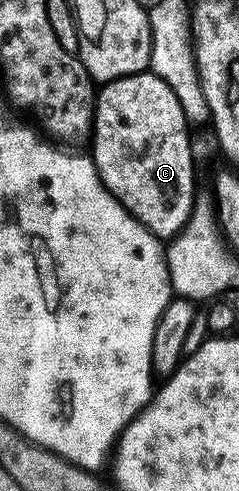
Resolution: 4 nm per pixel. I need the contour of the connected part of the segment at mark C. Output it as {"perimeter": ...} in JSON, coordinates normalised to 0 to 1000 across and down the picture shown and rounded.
{"perimeter":[[[640,147],[548,151],[431,169],[402,193],[402,246],[377,283],[377,320],[402,332],[439,383],[490,403],[619,466],[649,485],[715,489],[753,475],[803,436],[812,418],[812,371],[803,367],[803,285],[795,251],[766,232],[762,212]]]}

